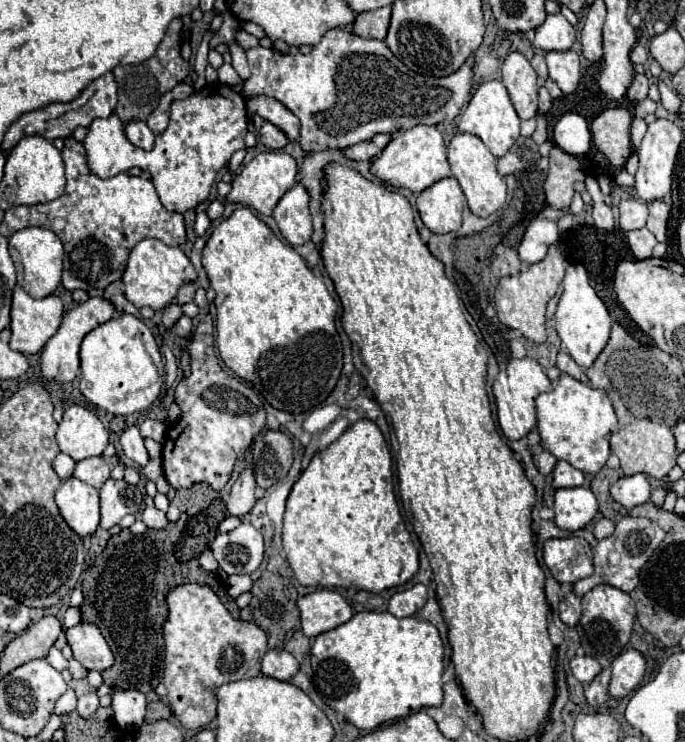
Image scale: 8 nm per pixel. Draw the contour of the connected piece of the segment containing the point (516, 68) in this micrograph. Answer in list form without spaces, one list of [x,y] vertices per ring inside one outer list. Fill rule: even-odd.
[[[511,52],[503,62],[503,84],[521,120],[537,114],[537,74],[521,52]]]

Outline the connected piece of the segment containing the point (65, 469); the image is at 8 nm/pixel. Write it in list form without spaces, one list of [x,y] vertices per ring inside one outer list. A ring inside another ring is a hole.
[[[59,454],[59,456],[55,458],[55,462],[53,462],[53,468],[55,468],[55,472],[57,472],[57,476],[59,476],[61,480],[67,480],[67,478],[73,476],[75,464],[77,464],[77,462],[75,462],[71,456]]]

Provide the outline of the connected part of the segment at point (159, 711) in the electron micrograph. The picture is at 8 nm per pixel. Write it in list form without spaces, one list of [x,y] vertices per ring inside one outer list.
[[[157,700],[147,706],[147,718],[149,718],[149,722],[161,720],[161,718],[171,718],[171,710],[163,700]]]

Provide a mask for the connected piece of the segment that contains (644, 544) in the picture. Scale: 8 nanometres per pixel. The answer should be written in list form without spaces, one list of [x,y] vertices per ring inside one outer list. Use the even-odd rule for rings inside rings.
[[[623,516],[617,526],[615,532],[607,538],[603,538],[595,548],[593,548],[593,566],[595,566],[595,574],[589,578],[581,578],[573,584],[575,594],[581,598],[585,592],[589,592],[593,586],[599,584],[609,584],[615,586],[623,592],[631,592],[635,590],[635,586],[639,584],[639,570],[645,566],[645,562],[649,560],[649,556],[653,554],[653,550],[661,544],[665,532],[653,524],[653,520],[649,518],[633,518],[633,516]],[[611,552],[619,552],[613,560],[611,560]]]

